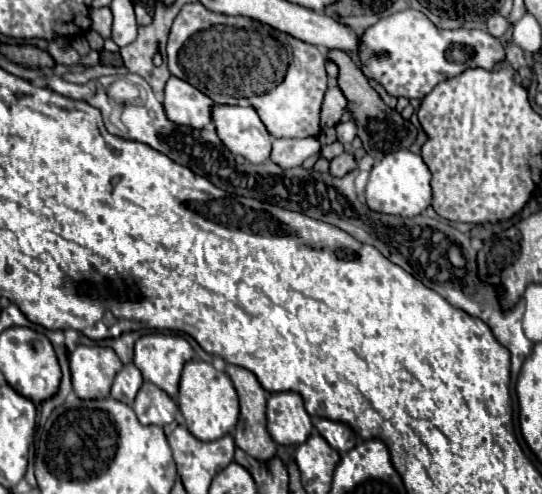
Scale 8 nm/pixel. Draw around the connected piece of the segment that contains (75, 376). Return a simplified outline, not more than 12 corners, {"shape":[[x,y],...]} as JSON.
{"shape":[[76,346],[72,386],[108,398],[122,362],[112,348]]}

